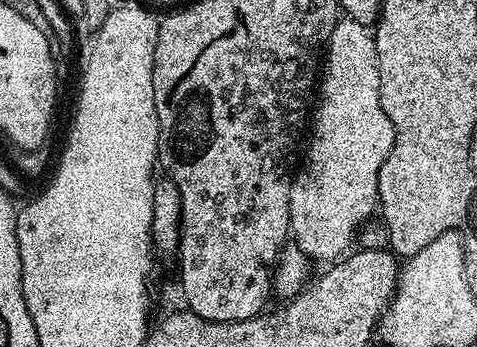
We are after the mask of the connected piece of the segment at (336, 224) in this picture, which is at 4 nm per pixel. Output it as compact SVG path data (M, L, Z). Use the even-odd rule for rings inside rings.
M347 17L337 18L336 27L326 44L322 78L318 83L319 91L320 104L317 107L315 104L314 118L310 123L312 140L309 143L307 140L306 143L308 156L305 159L303 156L302 166L295 172L290 189L288 226L295 246L299 247L309 260L336 261L353 246L351 243L354 243L358 232L373 218L377 210L380 198L378 173L396 140L394 125L382 109L378 49L375 34L370 30L369 24L359 23Z

